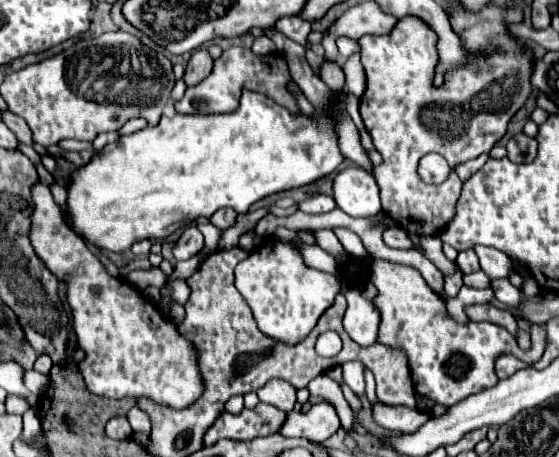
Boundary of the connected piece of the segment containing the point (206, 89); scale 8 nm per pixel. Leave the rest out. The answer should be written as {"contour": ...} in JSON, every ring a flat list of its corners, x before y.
{"contour":[[232,46,224,50,218,60,214,60,214,68,204,82,186,90,184,98,176,102,176,112,180,114,232,114,240,104,242,90,252,90,252,92,260,92,272,98,276,104,284,108,288,106,292,114,300,114,296,98,288,90,290,82,292,78,290,78,290,70,288,70,288,62,284,54,270,52,266,56,254,56,250,48]]}

